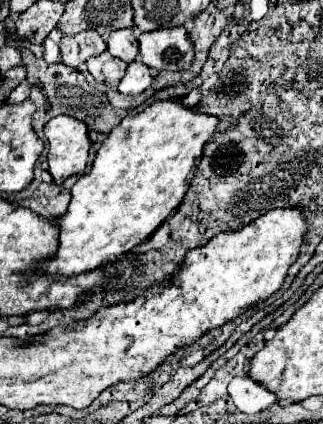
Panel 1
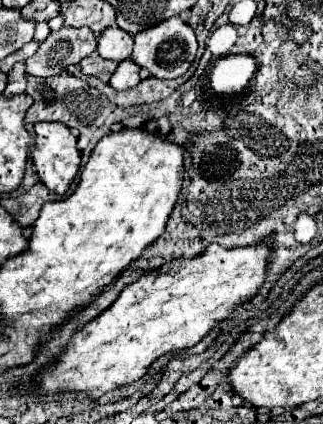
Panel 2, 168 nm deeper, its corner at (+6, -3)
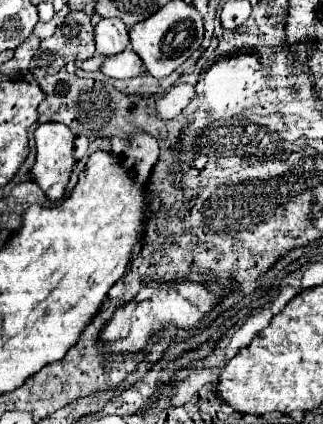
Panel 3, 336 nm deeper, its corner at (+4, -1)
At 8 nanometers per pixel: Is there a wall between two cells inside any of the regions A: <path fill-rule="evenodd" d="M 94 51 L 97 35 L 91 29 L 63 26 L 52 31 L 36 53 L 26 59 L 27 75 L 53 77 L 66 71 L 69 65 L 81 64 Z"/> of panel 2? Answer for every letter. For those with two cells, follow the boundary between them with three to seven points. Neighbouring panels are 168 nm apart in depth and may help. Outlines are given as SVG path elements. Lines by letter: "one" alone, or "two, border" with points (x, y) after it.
A: one

